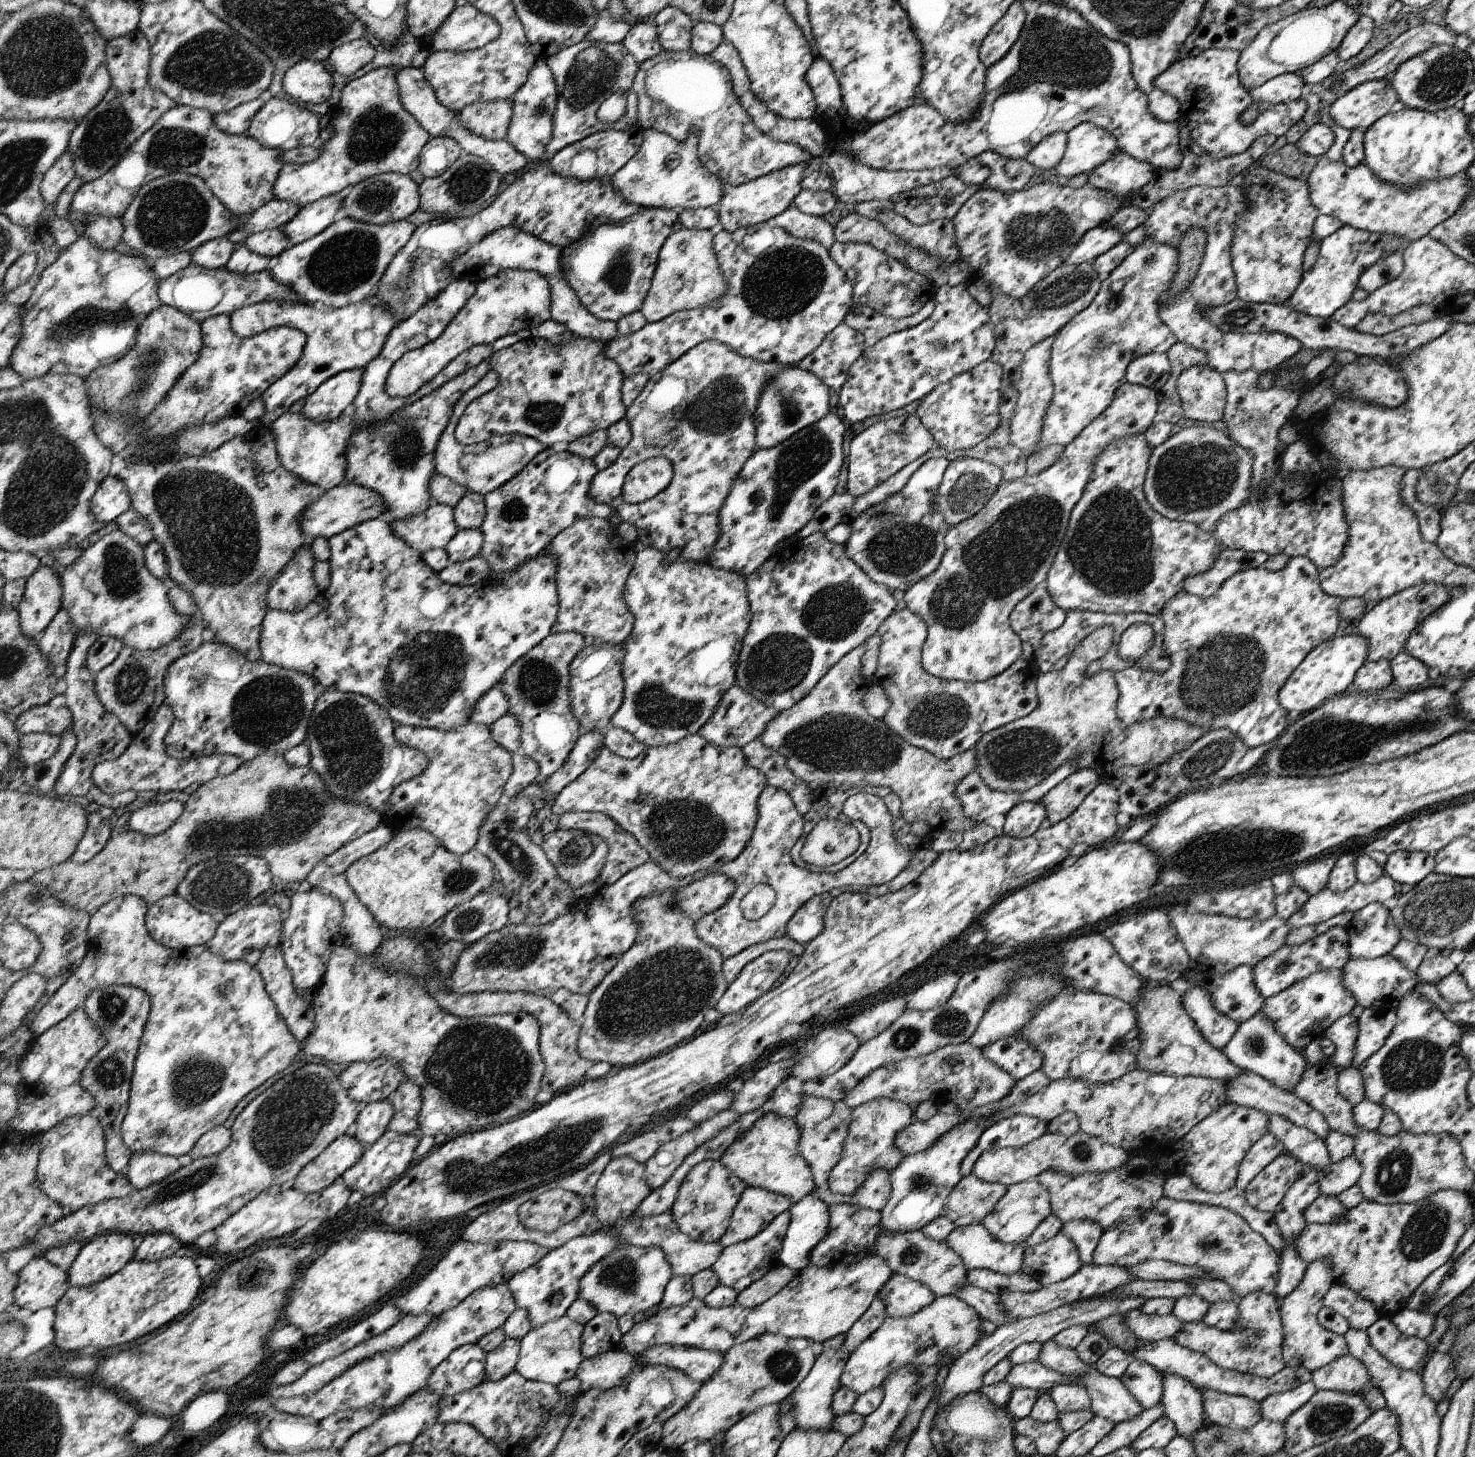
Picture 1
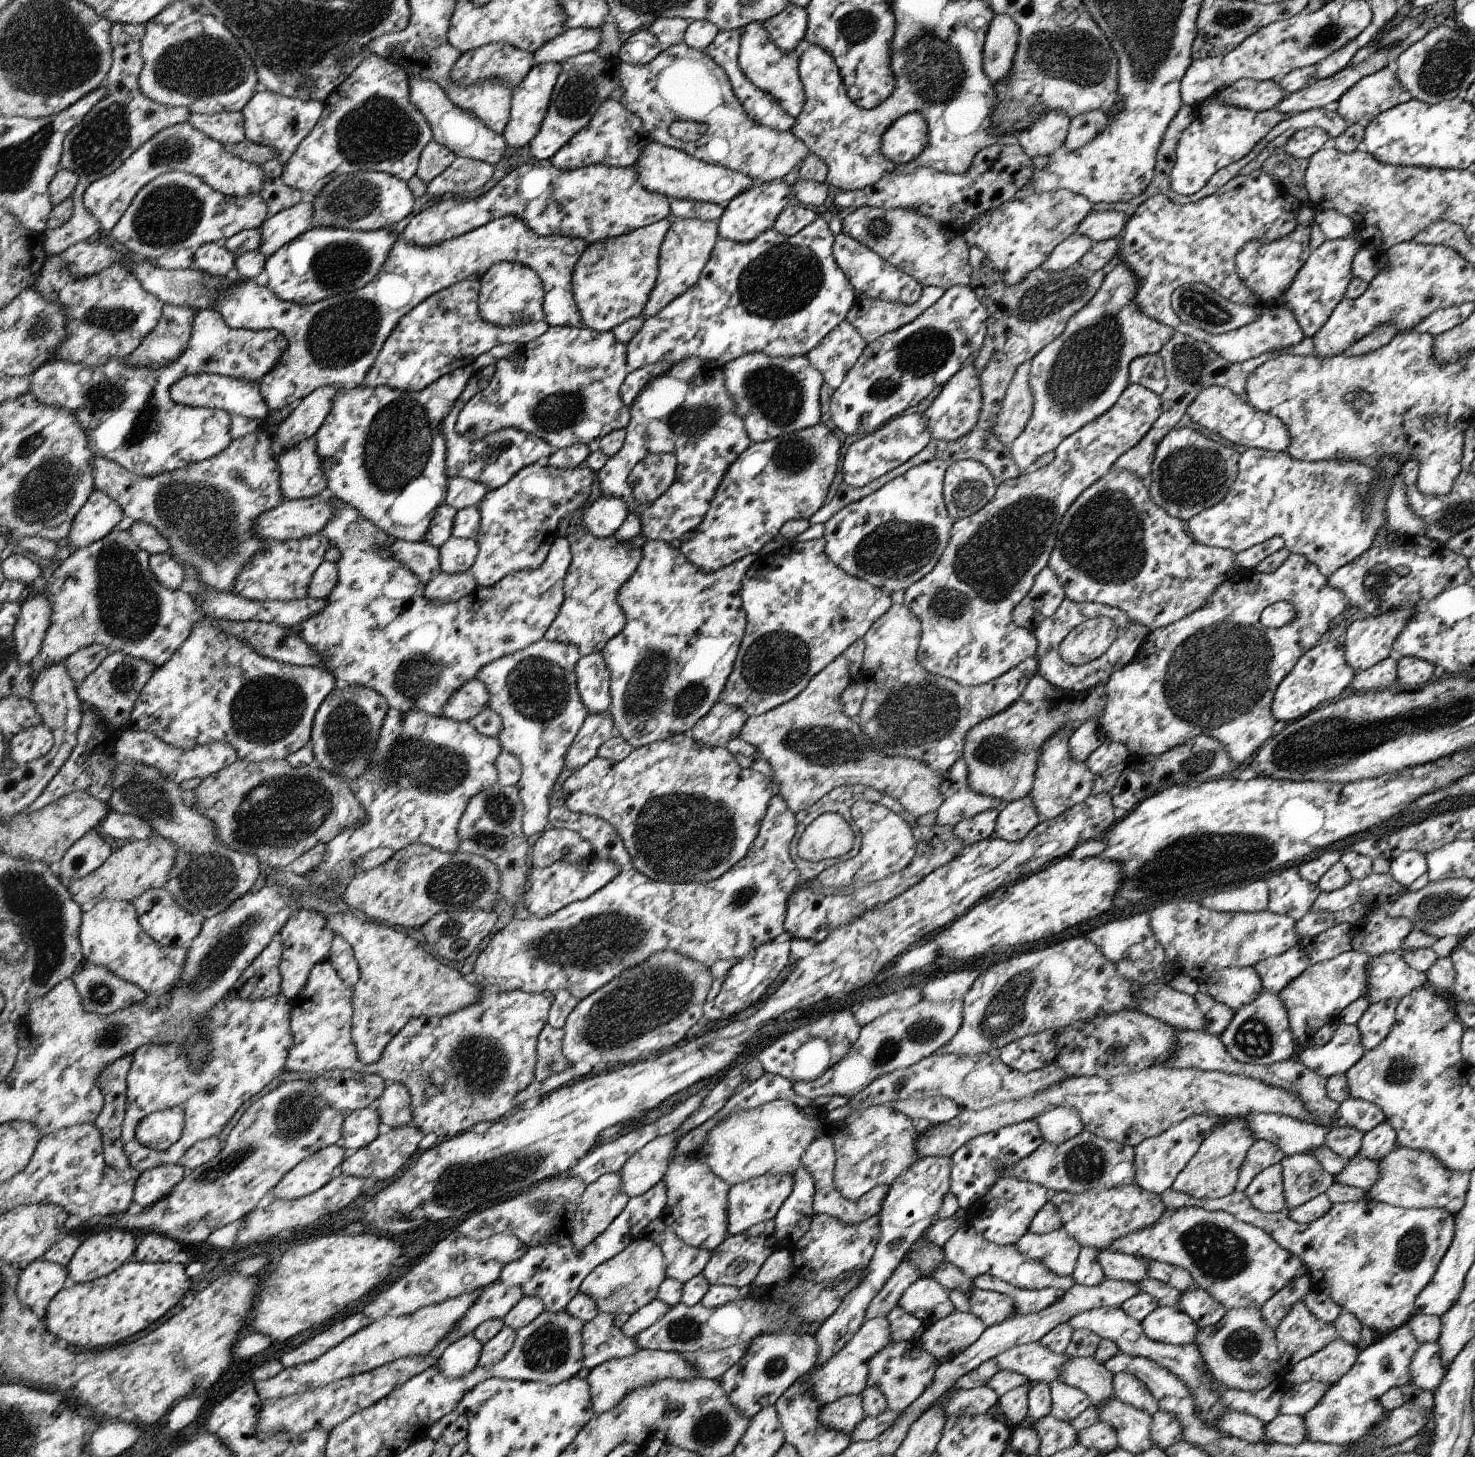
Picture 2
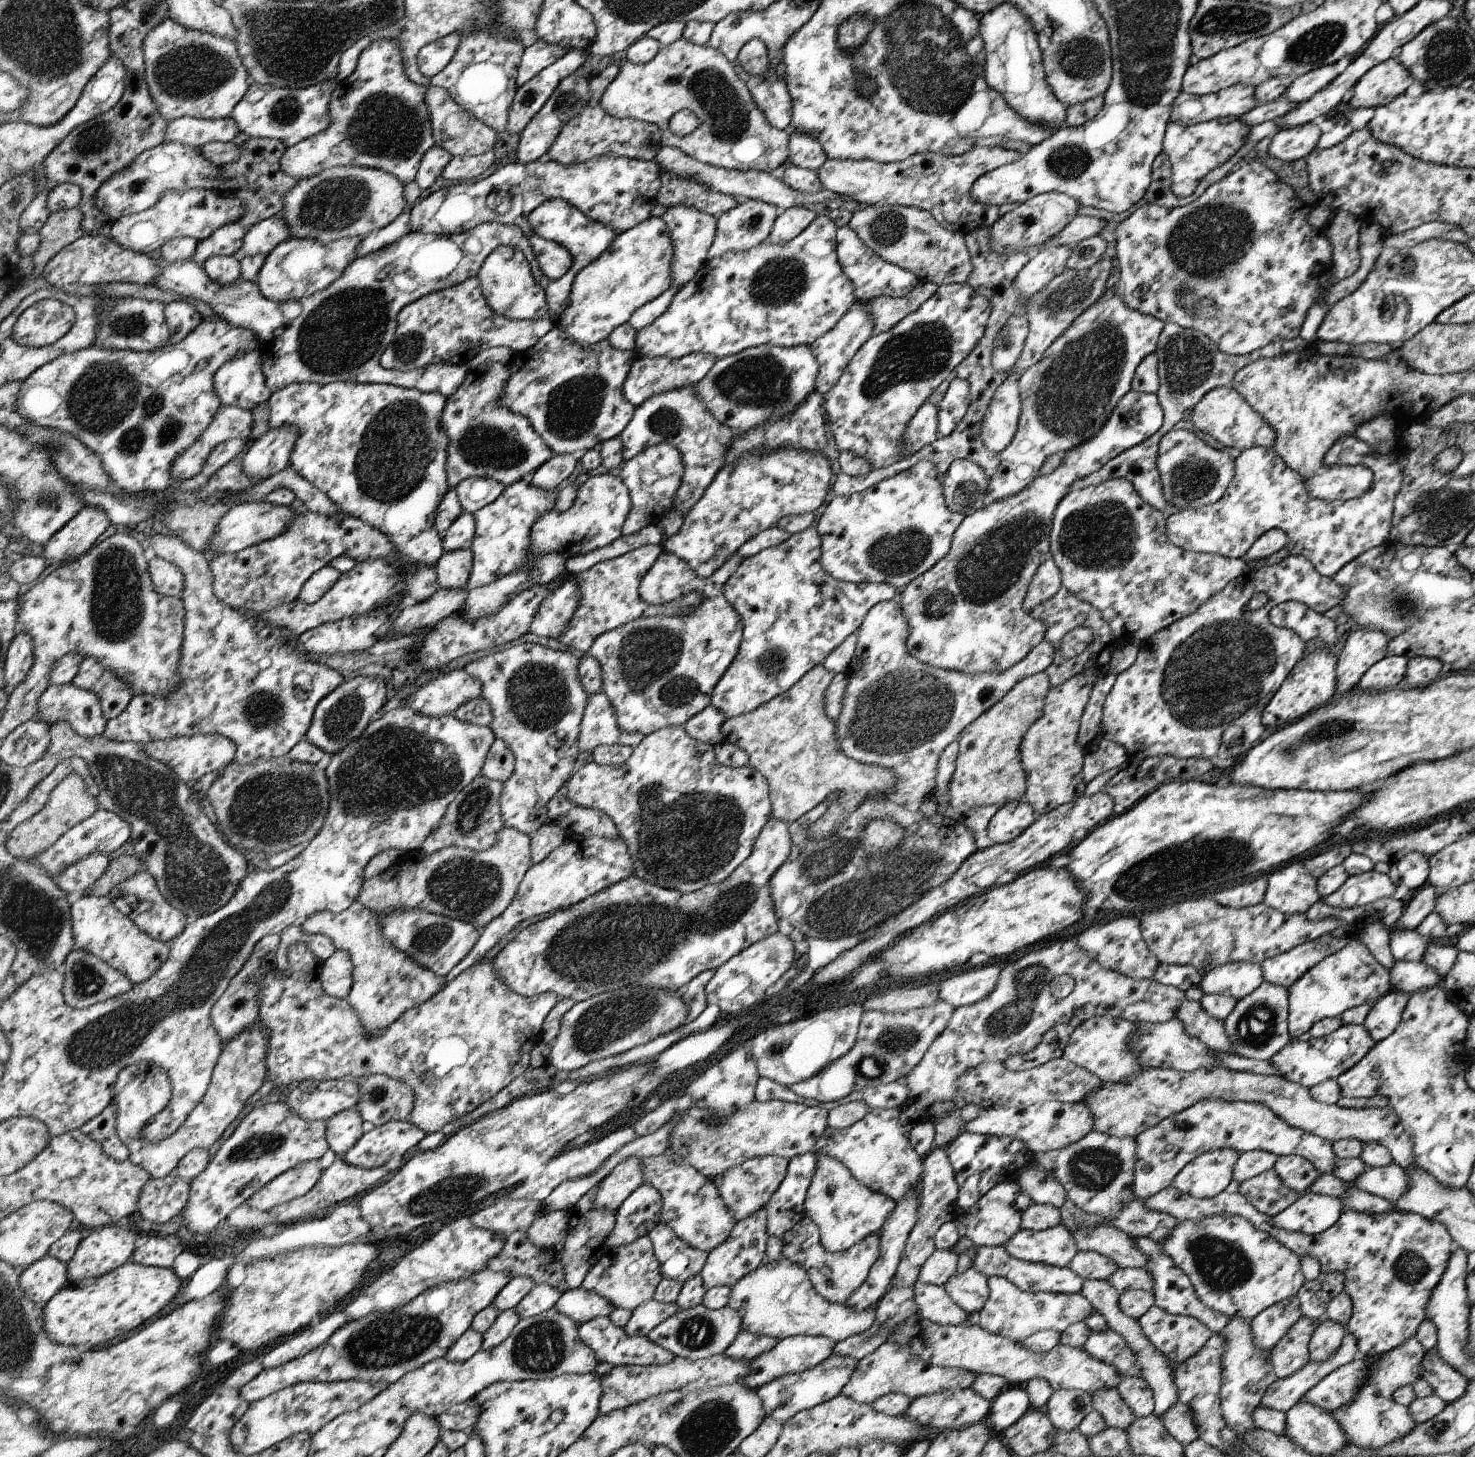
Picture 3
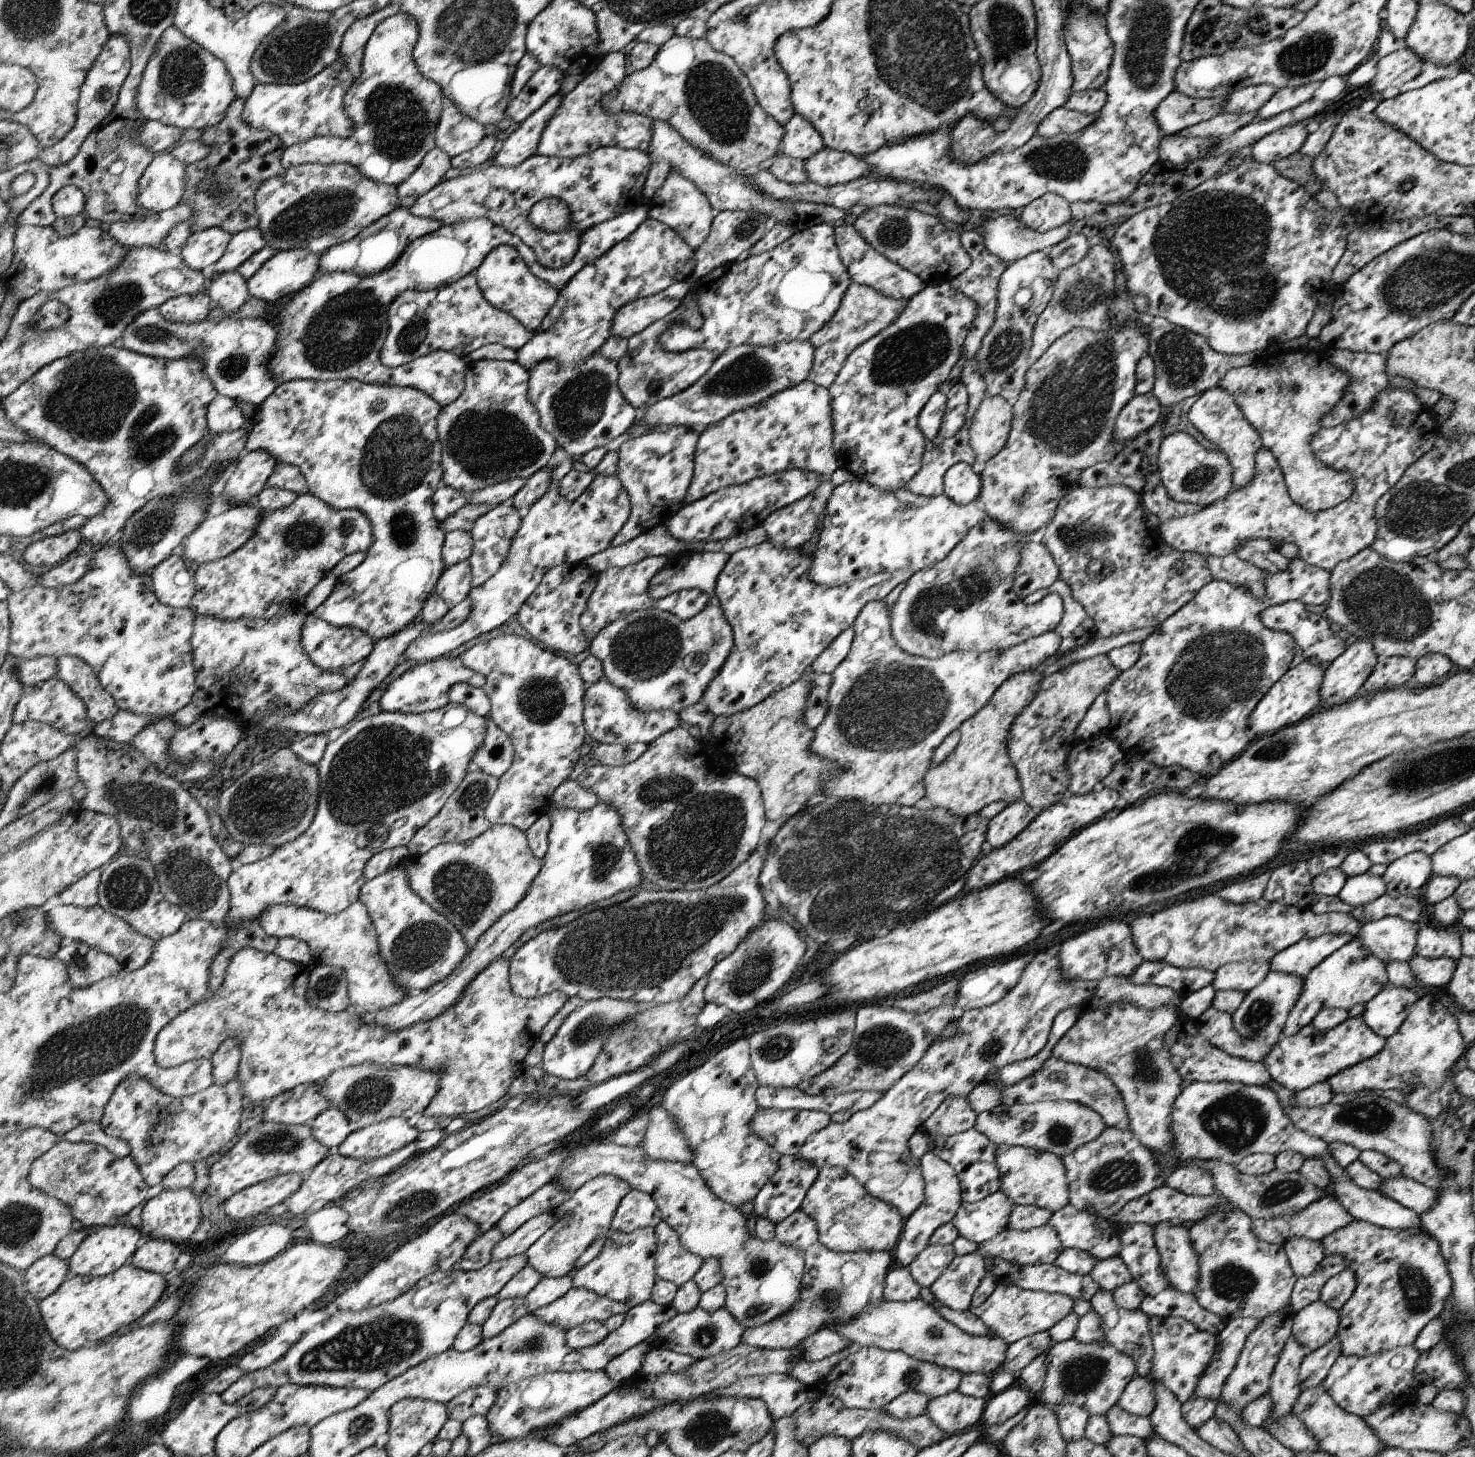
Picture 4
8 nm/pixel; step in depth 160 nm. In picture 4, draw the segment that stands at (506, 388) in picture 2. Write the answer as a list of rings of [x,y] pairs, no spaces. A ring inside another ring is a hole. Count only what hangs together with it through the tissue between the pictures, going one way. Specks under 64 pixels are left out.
[[[599,352],[584,362],[557,367],[554,360],[545,358],[528,371],[527,398],[537,407],[541,427],[553,435],[562,454],[572,459],[581,459],[596,447],[606,447],[640,417],[640,412],[621,393],[618,361],[607,359]]]

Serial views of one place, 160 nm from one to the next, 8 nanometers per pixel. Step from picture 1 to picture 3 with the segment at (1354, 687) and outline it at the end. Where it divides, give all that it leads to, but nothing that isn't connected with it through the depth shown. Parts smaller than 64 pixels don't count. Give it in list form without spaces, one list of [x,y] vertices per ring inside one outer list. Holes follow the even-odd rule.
[[[1386,655],[1373,664],[1358,681],[1357,688],[1365,691],[1383,691],[1391,689],[1405,678],[1408,659],[1398,655]]]

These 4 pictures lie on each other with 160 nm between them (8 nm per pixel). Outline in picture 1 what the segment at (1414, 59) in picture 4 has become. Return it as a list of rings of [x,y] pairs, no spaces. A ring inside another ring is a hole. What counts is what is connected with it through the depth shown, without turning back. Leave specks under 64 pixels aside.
[[[1386,78],[1366,81],[1350,89],[1346,94],[1338,96],[1330,105],[1328,114],[1339,127],[1353,131],[1357,128],[1368,128],[1371,124],[1374,124],[1379,118],[1388,114],[1398,100],[1397,92]]]

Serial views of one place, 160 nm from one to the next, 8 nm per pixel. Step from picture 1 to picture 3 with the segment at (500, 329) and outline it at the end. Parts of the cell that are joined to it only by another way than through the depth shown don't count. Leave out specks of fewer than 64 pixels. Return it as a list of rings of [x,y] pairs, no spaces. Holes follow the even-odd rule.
[[[502,245],[490,253],[477,274],[486,302],[507,319],[536,320],[549,318],[549,305],[545,290],[533,277],[529,259],[522,250]]]

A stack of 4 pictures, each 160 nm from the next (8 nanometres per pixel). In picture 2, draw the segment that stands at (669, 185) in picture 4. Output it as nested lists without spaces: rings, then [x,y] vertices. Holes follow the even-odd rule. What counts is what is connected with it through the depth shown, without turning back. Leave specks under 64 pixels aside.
[[[678,219],[674,222],[674,230],[670,230],[670,238],[665,238],[666,246],[661,246],[662,274],[658,273],[658,286],[653,288],[648,304],[641,312],[645,319],[656,317],[665,306],[670,305],[699,282],[720,239],[719,230],[720,223],[717,221]]]

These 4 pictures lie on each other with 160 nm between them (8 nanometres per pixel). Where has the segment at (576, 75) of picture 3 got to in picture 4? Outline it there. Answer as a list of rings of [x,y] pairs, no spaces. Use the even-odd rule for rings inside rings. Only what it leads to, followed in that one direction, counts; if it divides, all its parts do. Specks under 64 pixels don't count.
[[[562,93],[551,96],[540,109],[524,122],[505,140],[502,148],[495,152],[490,164],[501,167],[515,167],[536,154],[541,138],[564,100]]]

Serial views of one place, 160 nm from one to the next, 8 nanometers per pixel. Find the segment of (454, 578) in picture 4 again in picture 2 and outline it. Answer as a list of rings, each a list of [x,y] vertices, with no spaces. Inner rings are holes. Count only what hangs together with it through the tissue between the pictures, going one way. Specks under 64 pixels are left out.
[[[451,536],[439,547],[441,570],[450,574],[468,570],[479,554],[480,546],[476,539]]]

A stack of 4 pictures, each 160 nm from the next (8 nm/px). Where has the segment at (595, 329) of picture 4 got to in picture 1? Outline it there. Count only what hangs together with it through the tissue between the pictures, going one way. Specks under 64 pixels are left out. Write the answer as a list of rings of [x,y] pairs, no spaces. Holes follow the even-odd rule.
[[[650,207],[618,224],[602,224],[594,231],[586,231],[561,254],[565,282],[590,314],[599,319],[620,321],[627,314],[640,311],[652,289],[660,249],[673,233],[672,226],[679,220],[679,209]]]

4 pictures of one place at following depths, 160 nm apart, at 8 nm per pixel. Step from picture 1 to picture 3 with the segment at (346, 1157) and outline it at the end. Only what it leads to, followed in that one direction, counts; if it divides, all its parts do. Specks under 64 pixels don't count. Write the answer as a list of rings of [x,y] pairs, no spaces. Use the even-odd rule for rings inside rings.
[[[320,1159],[303,1162],[282,1173],[280,1177],[274,1177],[273,1181],[243,1204],[262,1212],[270,1211],[272,1206],[290,1202],[309,1193],[321,1180],[322,1173],[324,1170],[320,1167]]]

